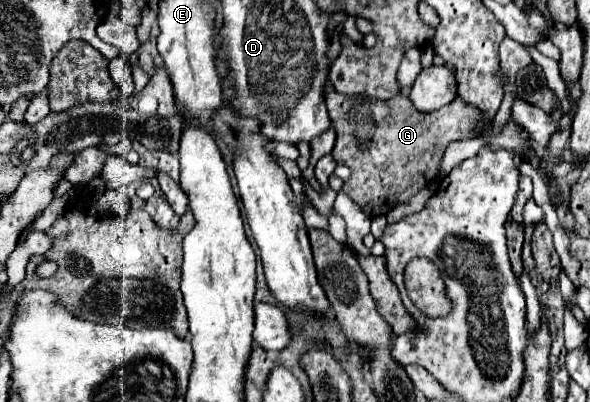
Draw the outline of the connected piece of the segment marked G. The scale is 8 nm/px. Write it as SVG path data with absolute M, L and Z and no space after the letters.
M327 92L325 100L329 118L337 132L337 142L331 154L339 164L345 164L353 170L351 178L343 184L343 192L353 198L369 218L385 216L395 208L395 204L407 202L421 188L425 188L427 182L439 178L439 156L445 154L445 148L455 140L475 138L477 130L483 124L483 112L477 110L477 106L467 104L461 96L455 96L453 102L435 112L419 112L413 108L407 96L397 96L389 102L377 102L369 98L349 98L339 92Z

